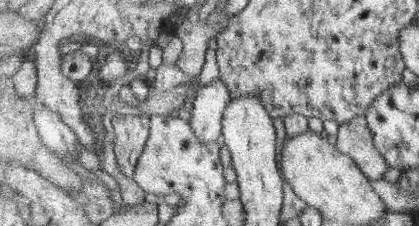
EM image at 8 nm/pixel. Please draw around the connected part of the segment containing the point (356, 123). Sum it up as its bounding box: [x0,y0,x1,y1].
[336,117,390,180]

